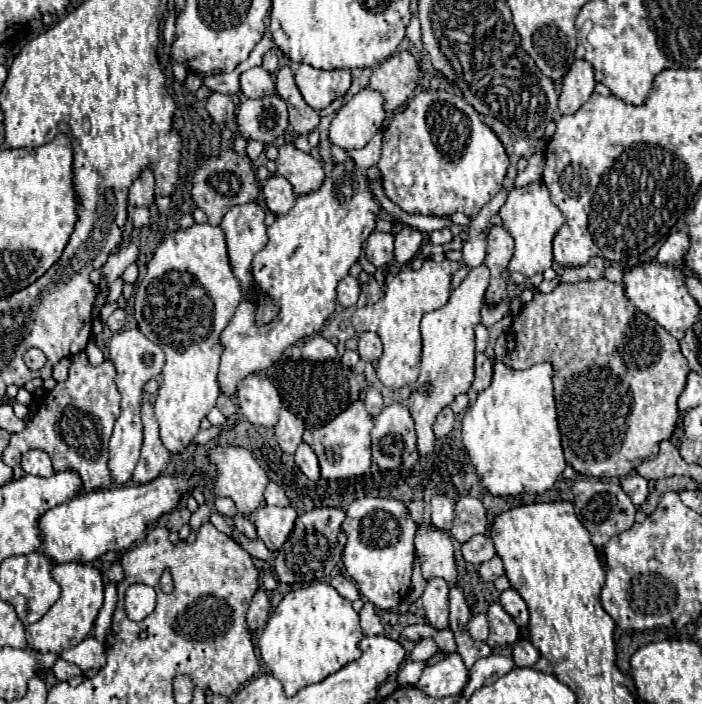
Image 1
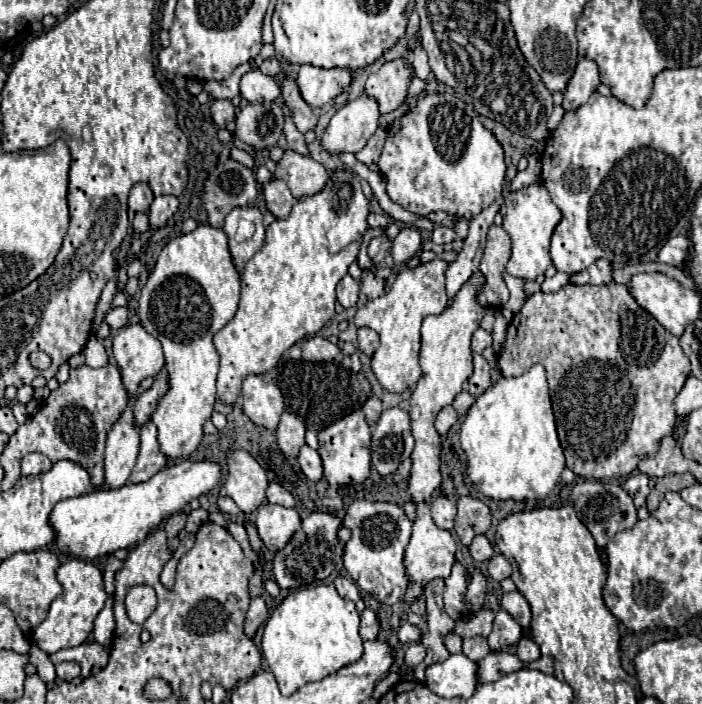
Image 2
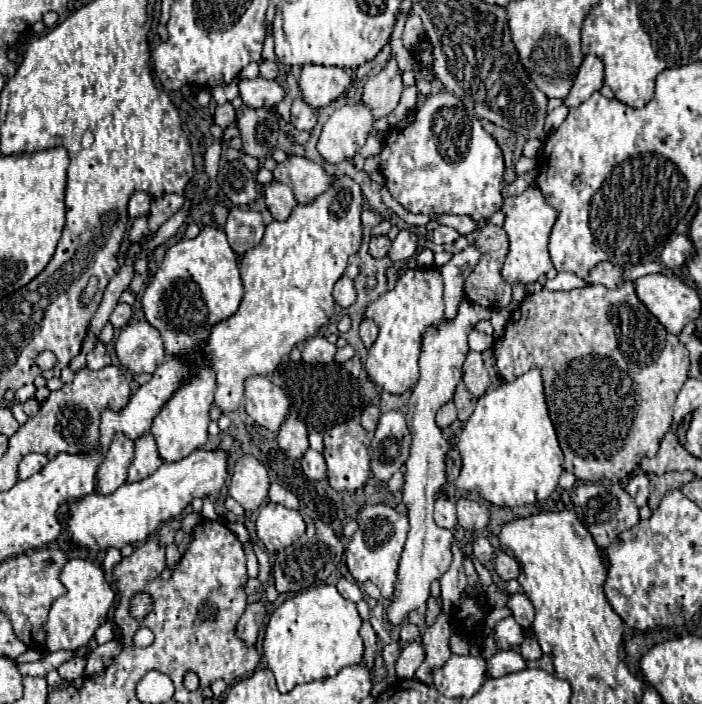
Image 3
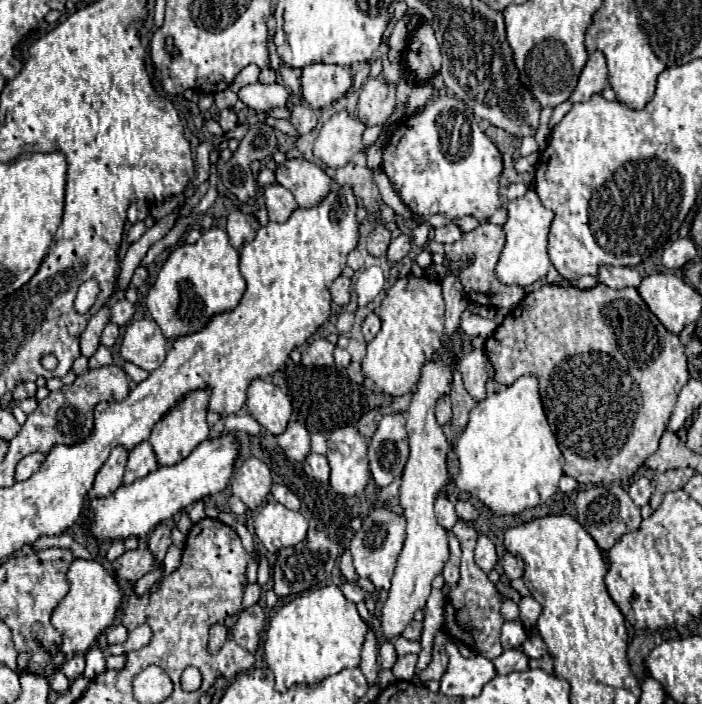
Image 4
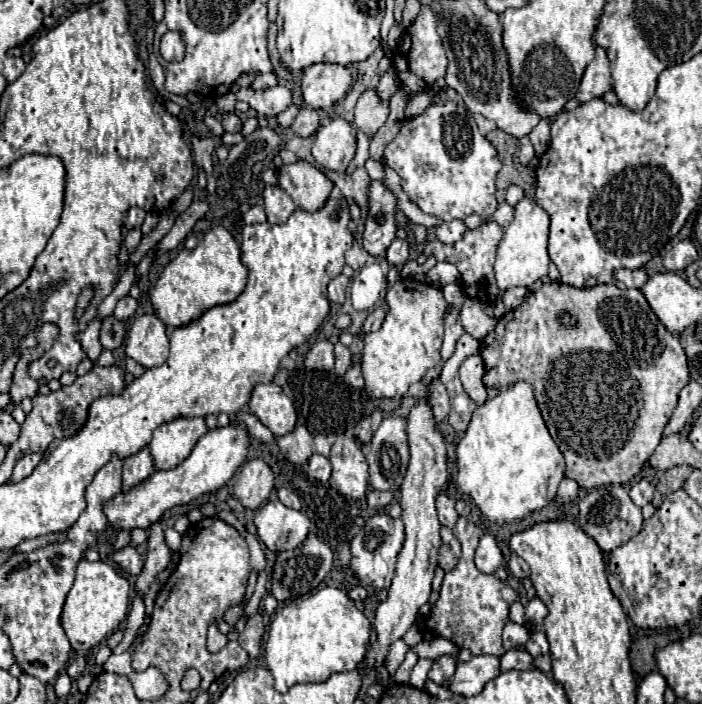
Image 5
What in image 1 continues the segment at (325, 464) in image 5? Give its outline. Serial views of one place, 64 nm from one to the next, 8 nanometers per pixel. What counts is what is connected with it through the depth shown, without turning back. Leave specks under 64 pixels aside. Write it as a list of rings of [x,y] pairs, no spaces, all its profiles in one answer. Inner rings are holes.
[[[300,444],[298,450],[296,450],[296,464],[298,468],[310,478],[310,480],[318,480],[320,478],[320,466],[318,466],[318,458],[316,454],[312,452],[312,448],[308,444]]]

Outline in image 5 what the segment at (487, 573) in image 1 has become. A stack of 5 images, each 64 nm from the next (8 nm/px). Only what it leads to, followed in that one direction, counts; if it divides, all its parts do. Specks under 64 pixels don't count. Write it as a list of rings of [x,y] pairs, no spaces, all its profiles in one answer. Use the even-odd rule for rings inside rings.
[[[512,554],[512,558],[508,560],[508,566],[510,566],[510,574],[516,576],[516,578],[528,578],[530,576],[528,564],[520,556],[516,556],[516,554]]]

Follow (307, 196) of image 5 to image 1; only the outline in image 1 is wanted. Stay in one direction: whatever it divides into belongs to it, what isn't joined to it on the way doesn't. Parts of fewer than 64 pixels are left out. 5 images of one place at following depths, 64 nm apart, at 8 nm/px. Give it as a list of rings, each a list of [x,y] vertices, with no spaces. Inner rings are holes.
[[[284,144],[278,150],[280,156],[276,160],[276,174],[284,176],[292,184],[296,196],[310,194],[320,188],[324,182],[324,168],[316,158],[294,148],[292,144]]]

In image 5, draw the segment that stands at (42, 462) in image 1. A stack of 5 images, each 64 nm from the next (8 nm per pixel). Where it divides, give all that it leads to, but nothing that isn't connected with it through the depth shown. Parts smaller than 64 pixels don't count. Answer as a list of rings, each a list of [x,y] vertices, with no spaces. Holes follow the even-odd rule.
[[[26,454],[26,456],[22,456],[22,458],[16,462],[16,466],[14,466],[14,472],[12,472],[12,476],[10,476],[10,482],[20,482],[22,478],[30,476],[32,470],[38,466],[40,460],[42,460],[42,454]]]

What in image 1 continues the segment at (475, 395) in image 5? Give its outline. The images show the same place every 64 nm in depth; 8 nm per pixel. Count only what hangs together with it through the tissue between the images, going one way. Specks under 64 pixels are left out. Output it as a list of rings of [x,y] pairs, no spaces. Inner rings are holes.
[[[476,354],[476,378],[472,382],[474,392],[482,392],[492,382],[492,362],[486,354]]]

